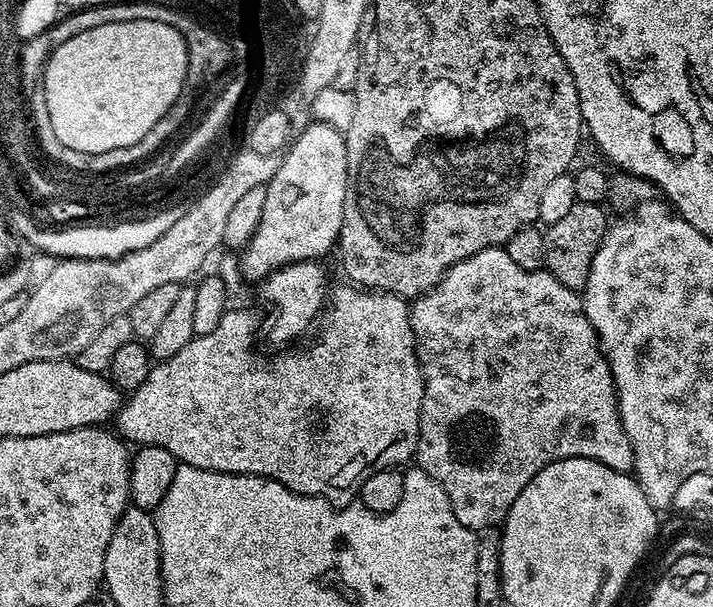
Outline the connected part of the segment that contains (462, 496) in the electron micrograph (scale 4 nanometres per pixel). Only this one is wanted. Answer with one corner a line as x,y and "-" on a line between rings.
501,246
487,248
455,264
430,291
411,301
410,311
416,357
424,375
420,433
414,460
423,472
438,482
438,486
442,486
442,490
446,490
446,498
450,498
450,507
462,526
480,534
503,525
510,506
514,506
514,498
526,490
530,478
534,478
538,470
550,466
550,462
558,462
562,458
590,458
594,462
602,462
602,466
610,466
610,470
633,471
632,446
622,426
612,371
600,348
594,326
590,326
590,318
586,318
584,301
577,289
562,286
562,282
558,282
558,278
551,276
547,270
522,270
522,266
510,258
507,247

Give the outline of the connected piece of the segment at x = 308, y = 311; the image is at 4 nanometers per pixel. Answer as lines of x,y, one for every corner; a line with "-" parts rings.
303,260
297,264
288,264
277,272
272,272
264,281
264,300
272,304
272,313
268,316
268,340
276,346
288,346
308,327
317,323
318,317
326,307
326,297
330,292
328,276
324,273
323,263
315,260

